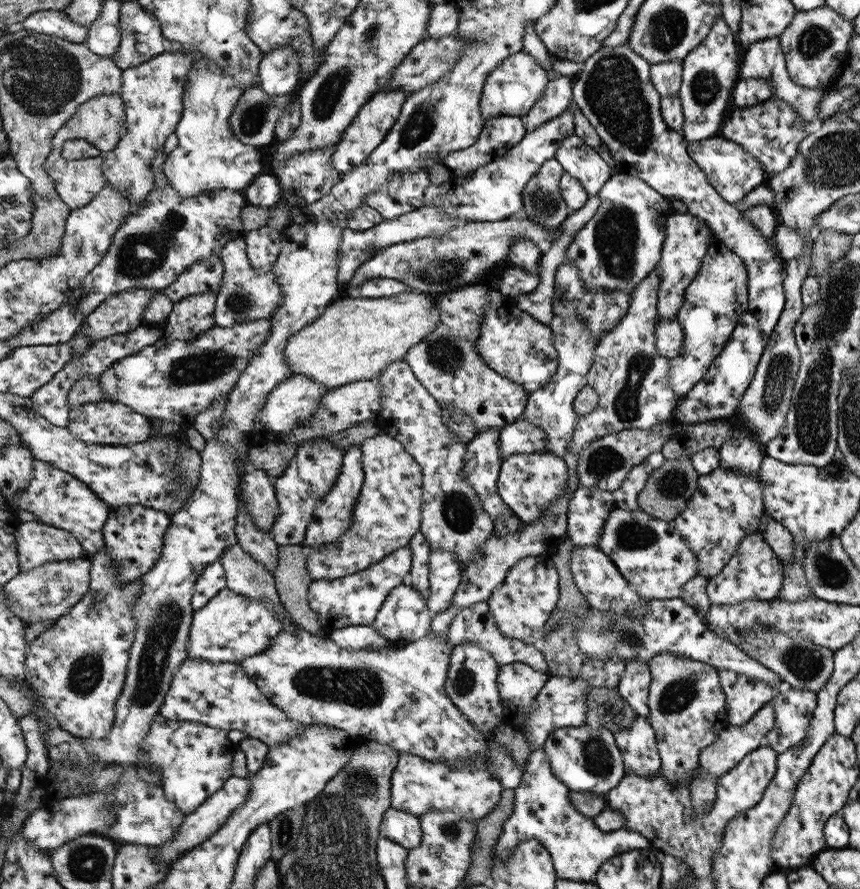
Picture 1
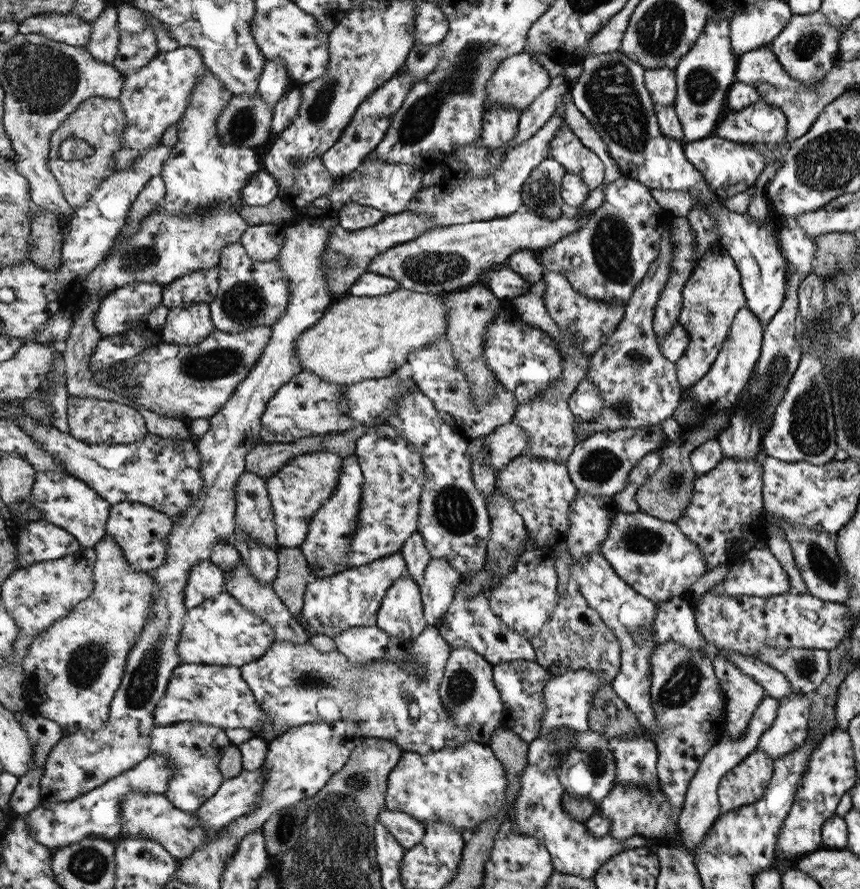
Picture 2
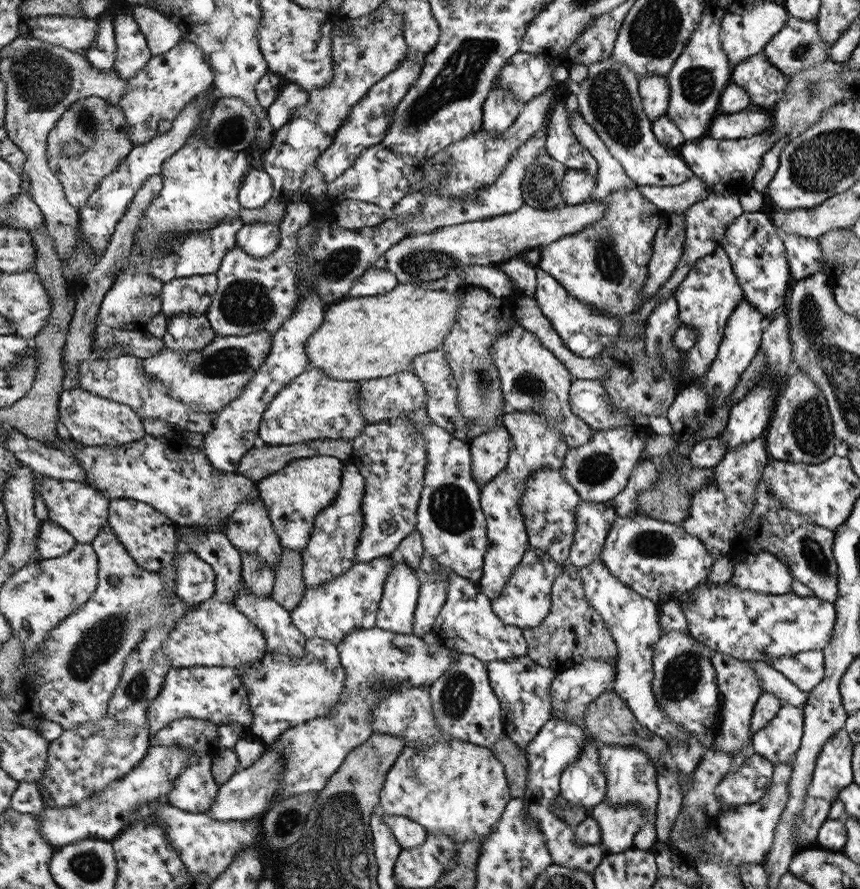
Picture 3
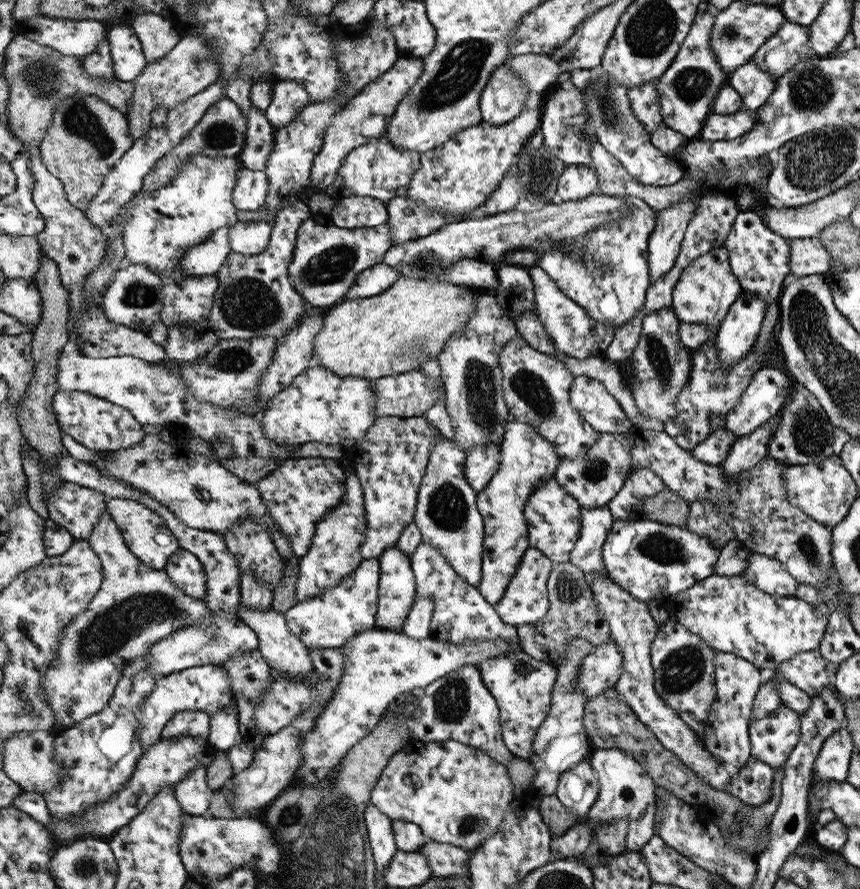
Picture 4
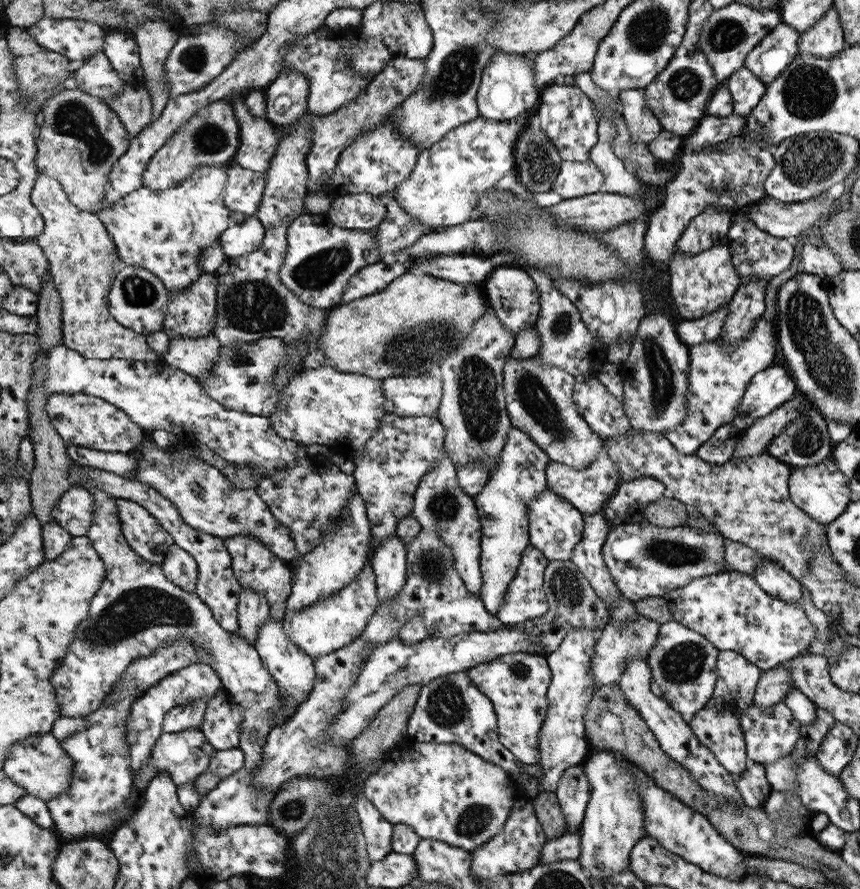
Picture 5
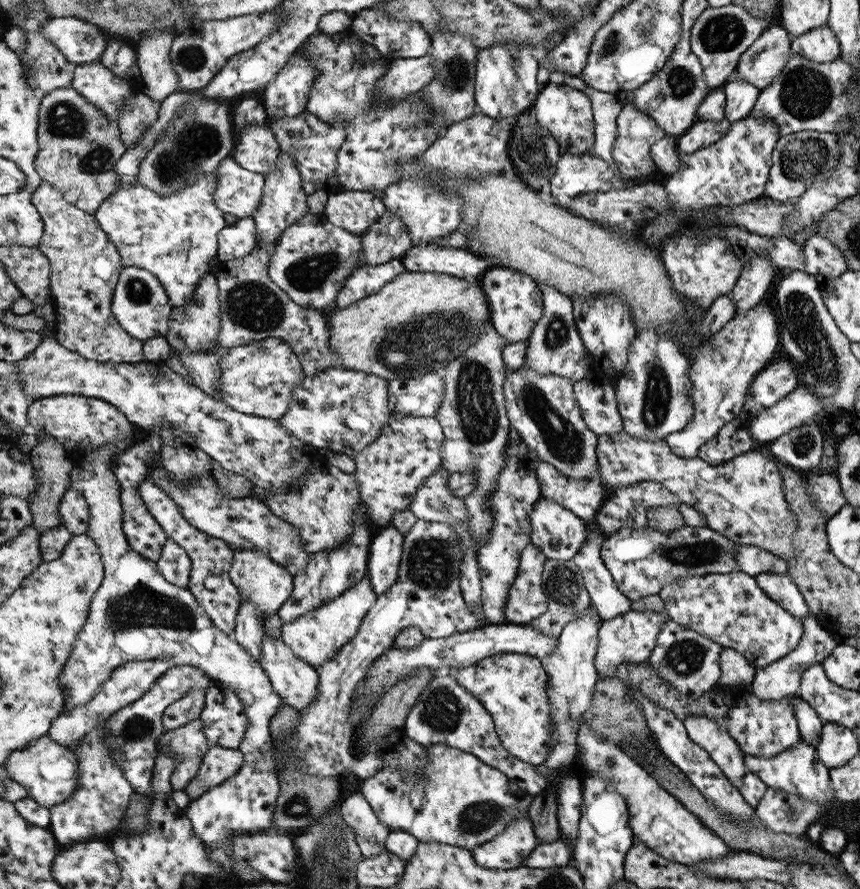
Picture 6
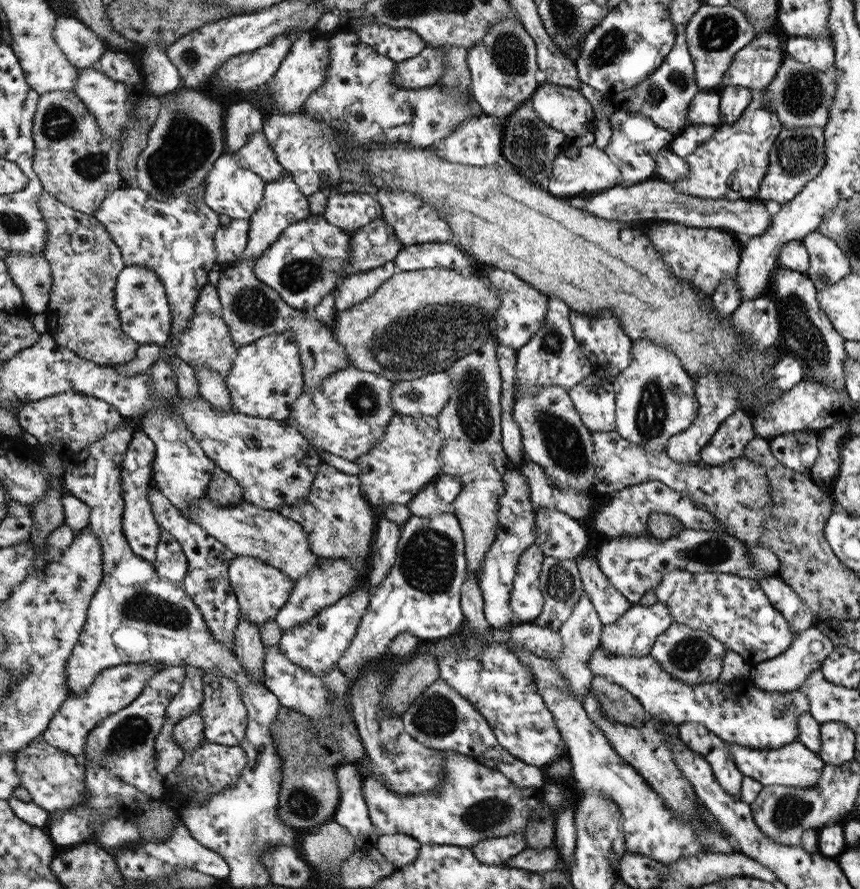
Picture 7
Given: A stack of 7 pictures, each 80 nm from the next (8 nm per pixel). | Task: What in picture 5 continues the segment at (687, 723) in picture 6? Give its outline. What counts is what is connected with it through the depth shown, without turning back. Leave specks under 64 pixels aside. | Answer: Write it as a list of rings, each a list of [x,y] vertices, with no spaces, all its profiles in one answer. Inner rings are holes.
[[[725,650],[719,653],[718,671],[714,697],[707,703],[706,708],[692,717],[689,725],[700,744],[713,751],[716,760],[736,778],[746,772],[751,762],[742,729],[742,714],[754,702],[756,685],[761,677],[760,669],[743,654]]]

